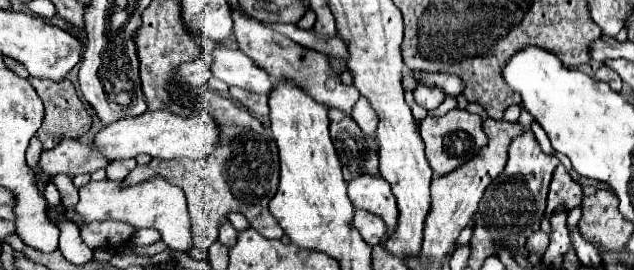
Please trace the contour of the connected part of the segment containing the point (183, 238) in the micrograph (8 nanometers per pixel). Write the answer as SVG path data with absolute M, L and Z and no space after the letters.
M151 177L135 187L123 187L117 181L91 181L89 185L79 189L79 201L75 205L75 213L81 215L83 223L95 221L123 221L133 225L135 229L151 227L163 235L163 241L169 249L189 251L193 249L193 223L189 217L185 193L177 189L177 185L165 181L165 177Z

